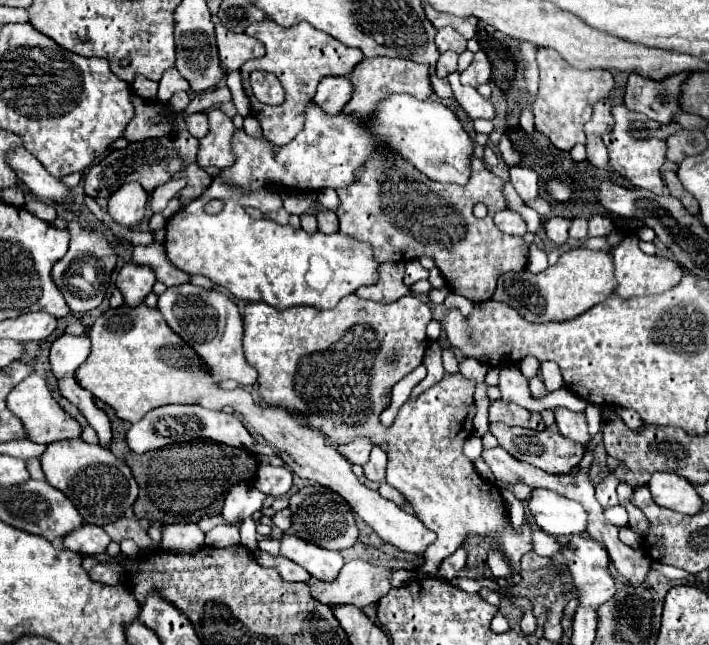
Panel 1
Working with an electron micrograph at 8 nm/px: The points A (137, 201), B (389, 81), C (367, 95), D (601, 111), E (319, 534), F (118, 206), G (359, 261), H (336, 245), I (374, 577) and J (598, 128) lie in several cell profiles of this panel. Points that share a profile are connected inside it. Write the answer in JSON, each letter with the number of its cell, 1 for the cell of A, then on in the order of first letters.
{"A":1,"B":2,"C":2,"D":3,"E":4,"F":1,"G":5,"H":5,"I":6,"J":3}

